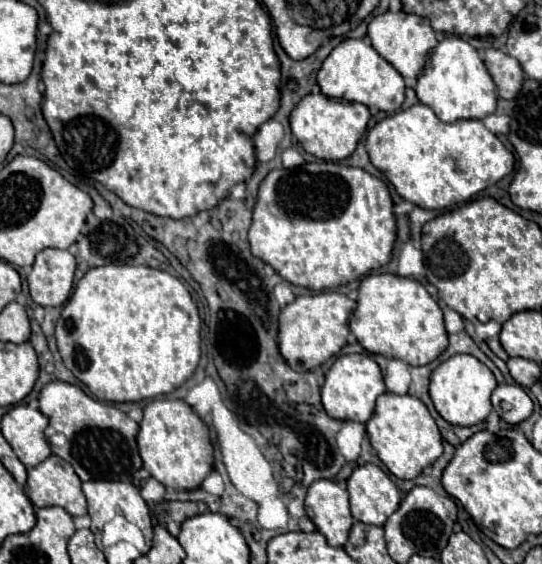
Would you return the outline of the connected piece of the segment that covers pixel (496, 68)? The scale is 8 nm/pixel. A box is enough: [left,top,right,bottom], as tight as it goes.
[485,48,525,100]

